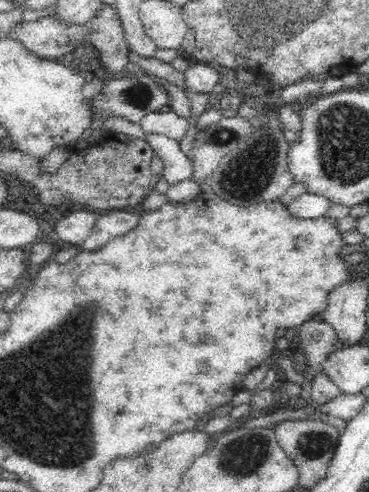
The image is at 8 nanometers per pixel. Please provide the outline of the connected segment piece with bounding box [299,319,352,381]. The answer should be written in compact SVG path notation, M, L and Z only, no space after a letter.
M325 319L321 321L306 321L299 325L301 345L305 350L305 361L309 366L305 378L311 381L319 372L320 362L330 354L342 349L342 346L352 346L339 340L336 331Z

